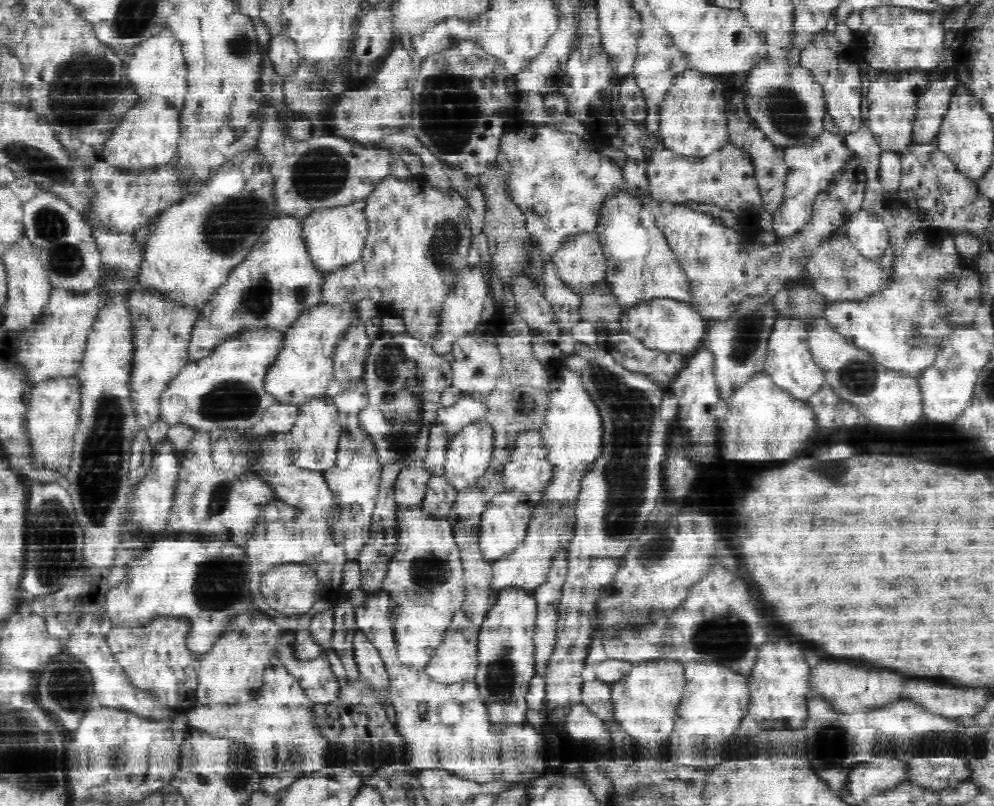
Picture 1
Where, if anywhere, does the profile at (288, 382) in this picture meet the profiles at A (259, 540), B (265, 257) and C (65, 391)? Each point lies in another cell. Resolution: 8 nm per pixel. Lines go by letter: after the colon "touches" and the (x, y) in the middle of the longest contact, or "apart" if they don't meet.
A: apart
B: touches (300, 314)
C: apart

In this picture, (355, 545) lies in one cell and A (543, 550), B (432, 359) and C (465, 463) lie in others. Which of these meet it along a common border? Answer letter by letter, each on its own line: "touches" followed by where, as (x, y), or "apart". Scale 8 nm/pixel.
A: apart
B: touches (363, 428)
C: apart

